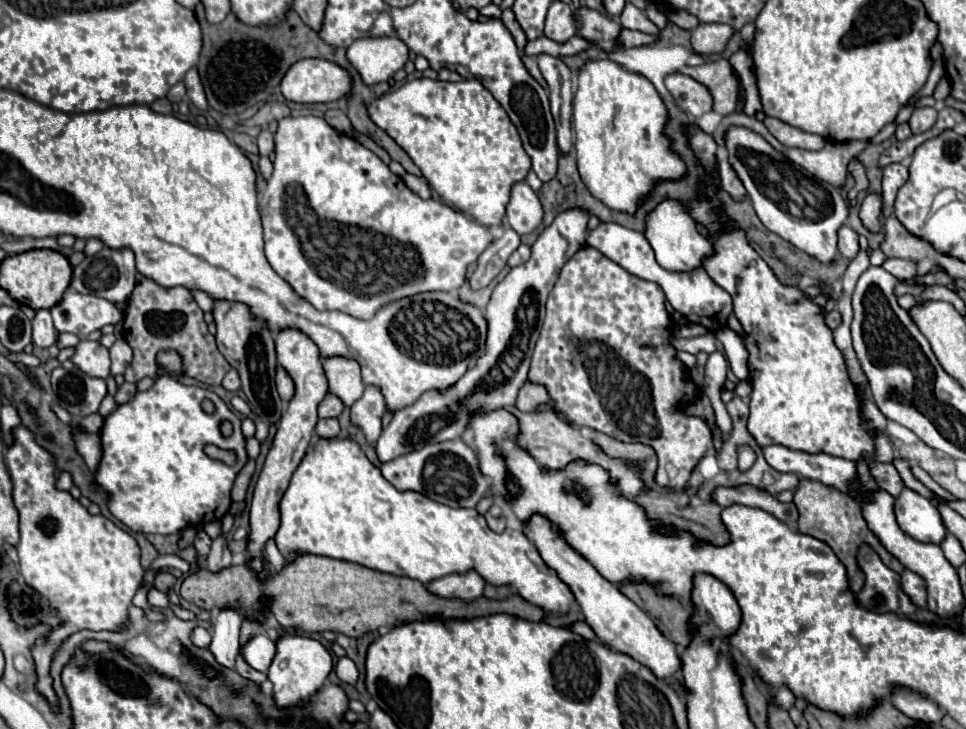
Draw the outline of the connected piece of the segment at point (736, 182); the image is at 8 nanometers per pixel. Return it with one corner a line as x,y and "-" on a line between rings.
723,156
721,158
721,180
723,180
723,188
735,198
735,200
743,200
747,196
747,190
743,186
743,182
739,180
737,172
733,170
733,166
729,164
729,160

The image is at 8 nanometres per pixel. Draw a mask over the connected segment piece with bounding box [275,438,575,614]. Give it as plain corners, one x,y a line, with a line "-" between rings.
315,440
313,452
305,454
301,466
295,470
287,492
279,504
281,526
275,534
277,548
285,560
293,560
297,554
319,554
337,560
347,560
361,564
365,568
407,576
429,584
431,580
443,578
447,574
465,574
475,570
487,584
493,586
513,586
525,602
539,606
545,612
569,612
571,602
575,600
571,588
549,568
535,544
523,534
521,528
507,528
497,534
489,530
485,518
475,508
449,508
437,504
419,492
397,492
373,466
361,448
353,440

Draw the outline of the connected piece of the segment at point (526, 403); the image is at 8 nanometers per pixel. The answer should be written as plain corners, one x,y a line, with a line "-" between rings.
525,380
525,384
521,386
519,394
517,394
517,402
515,406
521,410
521,412
533,412
537,406
541,404
553,404
547,388
543,384
535,384
535,382
529,382

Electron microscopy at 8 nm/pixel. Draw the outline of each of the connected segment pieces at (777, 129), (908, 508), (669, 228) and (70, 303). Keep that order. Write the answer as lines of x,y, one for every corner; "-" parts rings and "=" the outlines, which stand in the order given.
766,116
763,122
770,133
783,146
818,151
826,144
823,137
806,133
798,128
791,128
790,125
776,118
=
905,488
897,498
895,516
901,530
917,542
941,544
947,536
947,528
937,506
933,506
931,500
919,496
909,488
=
665,200
661,202
649,216
647,216
647,230
645,230
645,238
649,240
649,244
655,250
655,258
657,262
671,272
691,272
703,266
703,260
713,256
715,250
713,246
697,232
693,218
683,212
683,208
679,206
679,202
675,200
=
67,288
59,304
55,304
49,312
59,332
71,332
77,336
89,336
93,330
117,324
123,318
111,302
73,292
73,288

